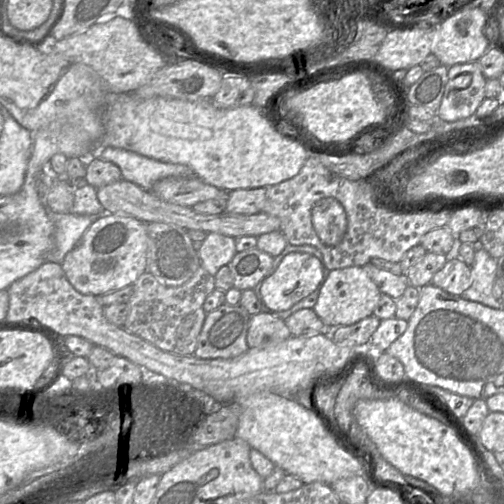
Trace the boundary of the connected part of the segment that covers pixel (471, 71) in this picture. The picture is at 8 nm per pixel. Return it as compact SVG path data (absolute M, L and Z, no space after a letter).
M479 62L448 67L448 82L437 110L438 117L445 121L456 121L475 114L486 98L486 80Z

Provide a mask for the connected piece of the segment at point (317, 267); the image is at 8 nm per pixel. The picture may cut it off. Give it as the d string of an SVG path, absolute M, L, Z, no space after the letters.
M291 252L275 272L260 281L260 301L270 310L288 310L313 293L323 277L324 266L315 256Z

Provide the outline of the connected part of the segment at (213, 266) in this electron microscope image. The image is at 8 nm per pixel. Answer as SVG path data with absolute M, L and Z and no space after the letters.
M207 233L206 238L198 250L198 257L201 267L204 268L209 274L215 276L217 271L224 265L228 265L236 254L235 238L225 236L218 233Z

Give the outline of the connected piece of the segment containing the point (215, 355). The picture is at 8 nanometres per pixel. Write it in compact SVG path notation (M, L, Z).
M226 302L207 313L194 356L201 359L230 359L244 354L249 349L247 332L250 317L240 304L229 305Z

